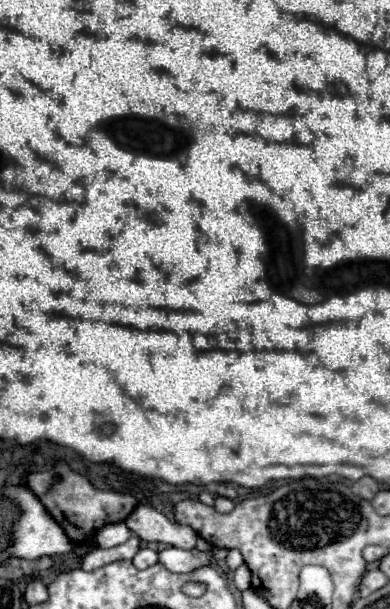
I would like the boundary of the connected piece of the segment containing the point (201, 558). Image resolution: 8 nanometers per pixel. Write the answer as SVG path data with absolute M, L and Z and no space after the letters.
M168 548L160 554L160 560L170 572L192 572L194 568L210 562L210 552Z

